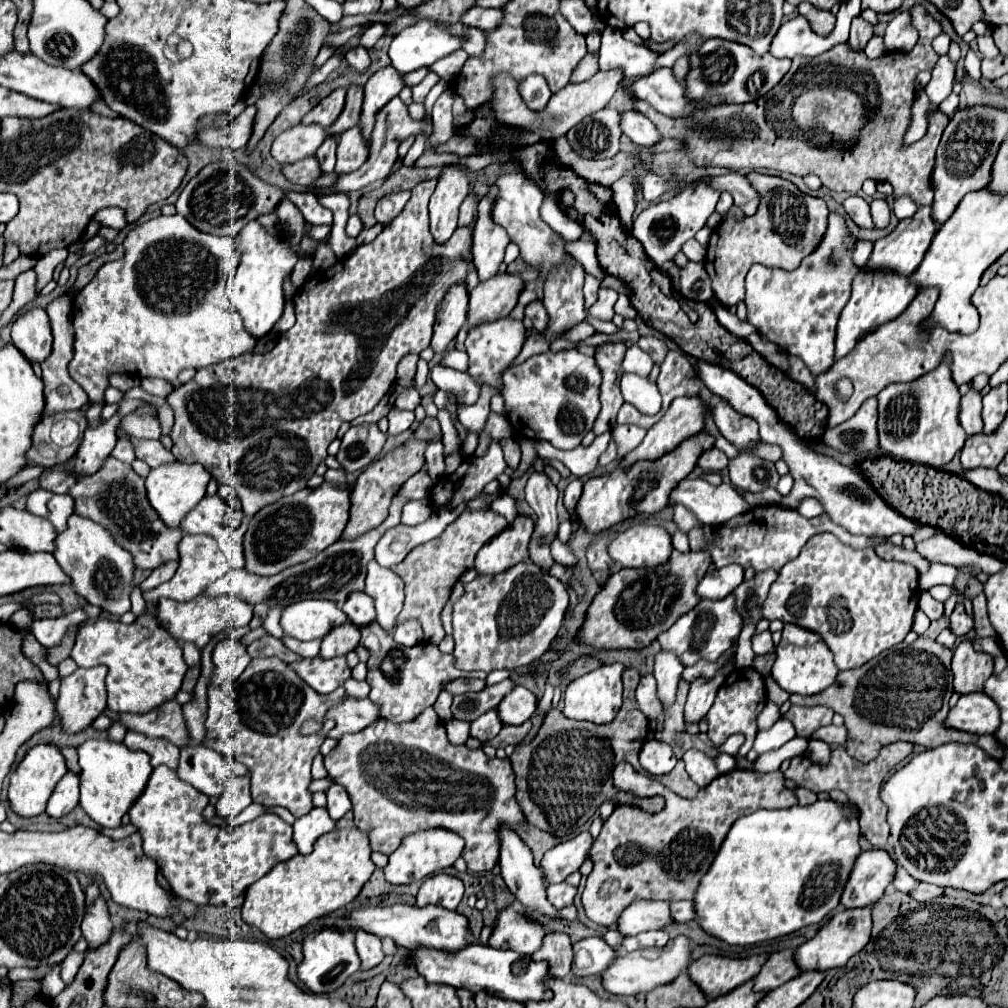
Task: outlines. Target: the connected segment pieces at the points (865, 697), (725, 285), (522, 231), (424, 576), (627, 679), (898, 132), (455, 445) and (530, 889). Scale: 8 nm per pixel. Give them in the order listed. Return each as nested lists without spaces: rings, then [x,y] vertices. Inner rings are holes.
[[[919,635],[911,645],[899,643],[857,669],[839,671],[833,687],[811,697],[791,695],[789,701],[793,705],[807,707],[825,705],[835,713],[841,713],[847,729],[845,749],[861,763],[873,761],[881,747],[897,741],[909,741],[925,749],[935,749],[947,743],[975,743],[999,761],[1005,757],[1005,751],[993,735],[971,735],[943,725],[949,713],[949,699],[953,695],[951,657],[953,651],[941,647],[925,635]]]
[[[749,173],[747,177],[761,197],[757,215],[745,217],[743,221],[723,221],[713,229],[711,241],[707,245],[705,271],[713,281],[713,293],[717,301],[727,309],[745,299],[745,275],[751,265],[759,263],[785,271],[797,269],[805,255],[811,255],[817,249],[817,243],[821,243],[821,235],[825,235],[829,217],[829,209],[823,199],[799,191],[791,181],[759,173]]]
[[[517,171],[517,173],[505,173],[501,177],[495,179],[495,183],[491,183],[499,189],[499,193],[495,195],[493,201],[493,209],[491,209],[491,219],[493,223],[501,225],[507,235],[511,237],[513,243],[519,245],[521,249],[521,257],[533,265],[533,267],[541,267],[541,279],[547,279],[547,273],[553,265],[565,261],[567,255],[565,253],[565,241],[551,231],[539,217],[539,207],[543,203],[543,191],[541,187],[537,187],[537,183],[533,183],[525,173]]]
[[[465,509],[455,523],[451,523],[439,537],[415,547],[401,565],[391,567],[393,573],[397,573],[405,583],[405,605],[399,613],[399,623],[407,619],[419,619],[425,631],[425,643],[439,645],[445,637],[445,631],[441,627],[439,615],[443,605],[447,603],[453,585],[459,581],[461,573],[465,573],[469,567],[473,567],[477,551],[491,541],[497,533],[501,533],[509,523],[501,519],[493,509]]]
[[[627,669],[623,673],[623,705],[611,723],[595,725],[589,721],[573,721],[559,709],[549,709],[537,735],[529,743],[519,743],[515,747],[509,759],[517,783],[517,803],[533,827],[555,837],[569,839],[583,829],[583,825],[605,801],[611,801],[613,805],[633,801],[633,805],[641,805],[647,813],[657,813],[663,809],[663,797],[627,799],[623,793],[615,791],[611,783],[613,767],[621,761],[631,763],[635,771],[647,775],[639,765],[639,751],[647,739],[649,719],[637,707],[637,683],[639,671]]]
[[[923,7],[911,9],[913,25],[919,31],[919,43],[907,51],[907,53],[889,53],[879,59],[869,59],[865,53],[851,51],[847,43],[833,47],[831,51],[815,57],[815,59],[793,59],[791,69],[781,79],[781,91],[767,93],[759,101],[745,103],[745,105],[719,105],[709,109],[697,109],[691,105],[693,113],[685,119],[669,119],[649,107],[649,103],[635,99],[635,109],[641,111],[649,121],[655,123],[659,133],[663,137],[681,139],[687,145],[687,155],[695,161],[699,167],[727,167],[727,169],[775,169],[785,171],[793,175],[817,175],[823,183],[823,187],[839,193],[855,195],[865,179],[873,181],[889,181],[895,189],[895,195],[911,195],[915,203],[931,205],[933,203],[933,165],[935,165],[935,149],[939,145],[941,133],[949,123],[949,117],[943,113],[937,113],[929,121],[927,135],[911,145],[905,145],[903,137],[911,123],[911,105],[913,105],[913,83],[919,71],[931,71],[939,59],[939,55],[933,51],[931,41],[941,33],[941,27],[937,21],[933,21],[931,15]],[[845,135],[859,135],[863,141],[857,147],[845,143]]]
[[[439,411],[437,419],[441,423],[441,433],[443,433],[443,443],[445,443],[445,457],[447,457],[447,455],[455,453],[461,447],[461,439],[459,439],[459,435],[457,435],[447,411]]]
[[[501,829],[499,831],[499,839],[501,839],[501,877],[505,881],[505,885],[509,887],[509,891],[515,895],[515,899],[533,915],[537,917],[547,917],[547,919],[557,919],[559,911],[547,901],[545,897],[545,885],[543,885],[543,877],[541,877],[541,869],[533,865],[533,855],[529,851],[529,847],[521,841],[521,837],[509,829]]]

